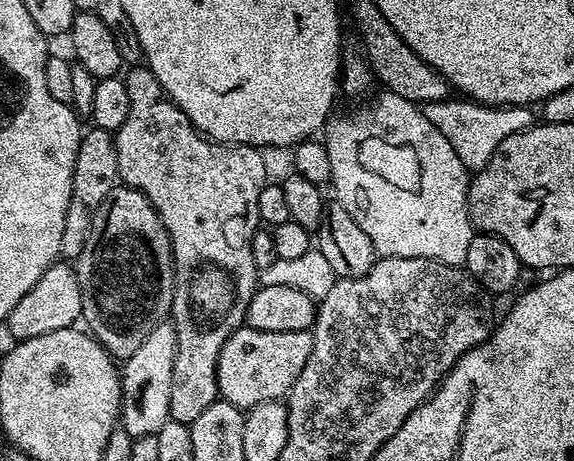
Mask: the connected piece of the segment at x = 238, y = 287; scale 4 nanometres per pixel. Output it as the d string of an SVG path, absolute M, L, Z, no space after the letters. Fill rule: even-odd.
M217 142L217 148L225 149L217 150L213 154L213 158L211 158L211 168L207 170L207 174L209 174L207 176L207 192L195 192L193 198L197 196L197 206L187 216L187 220L183 220L181 224L175 224L175 226L167 229L167 235L171 238L171 258L175 261L175 295L173 296L169 321L175 327L175 335L177 336L177 356L173 360L172 422L185 422L190 424L193 420L197 420L197 416L201 416L201 412L205 412L205 408L209 408L209 404L213 404L219 398L219 385L217 384L219 353L225 344L225 340L229 340L229 336L233 336L233 332L246 323L247 309L249 308L251 297L254 296L257 289L257 271L253 264L251 241L253 240L255 231L260 229L261 226L259 213L257 212L257 200L261 197L261 188L268 185L269 182L269 178L267 178L267 162L263 159L264 151L253 146L237 146L226 142Z

